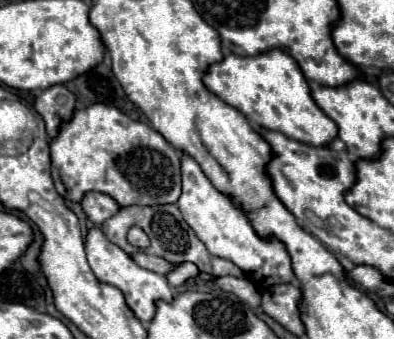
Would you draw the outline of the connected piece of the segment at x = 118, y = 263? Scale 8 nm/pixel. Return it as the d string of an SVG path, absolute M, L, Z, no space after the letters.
M99 227L89 229L87 239L85 239L85 249L87 249L87 259L89 259L89 265L95 273L95 277L101 283L109 283L109 285L121 289L121 293L127 299L127 305L133 309L133 313L139 317L139 321L149 323L155 315L155 303L173 299L173 291L171 291L165 275L139 267L123 249L119 249L111 241L107 241L107 237L103 237L103 231Z

